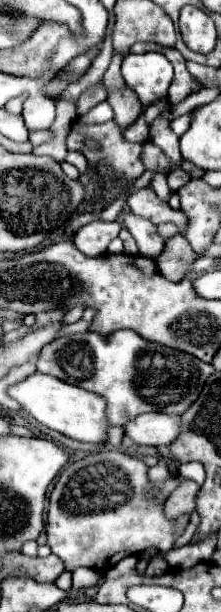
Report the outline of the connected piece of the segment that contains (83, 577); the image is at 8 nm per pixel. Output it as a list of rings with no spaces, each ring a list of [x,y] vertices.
[[[75,569],[73,571],[73,589],[83,589],[83,587],[91,587],[99,581],[99,573],[95,569]]]

